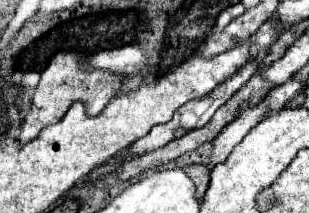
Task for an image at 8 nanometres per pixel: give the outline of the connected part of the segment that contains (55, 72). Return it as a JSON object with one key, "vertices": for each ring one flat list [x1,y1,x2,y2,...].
{"vertices":[[58,51,50,59,48,67,42,71,42,79,40,79,36,91,34,91,32,105,28,109,28,115,24,117,22,127,20,127,20,135,18,135,20,143,28,143,28,141,36,139,42,127,58,123,66,115,66,111,70,109,70,105,74,101,86,103,88,113,96,115,116,95,116,91,122,85,122,79,120,79,118,73,104,71,104,69,86,69,84,65,86,65,84,55,74,53,74,51]]}

